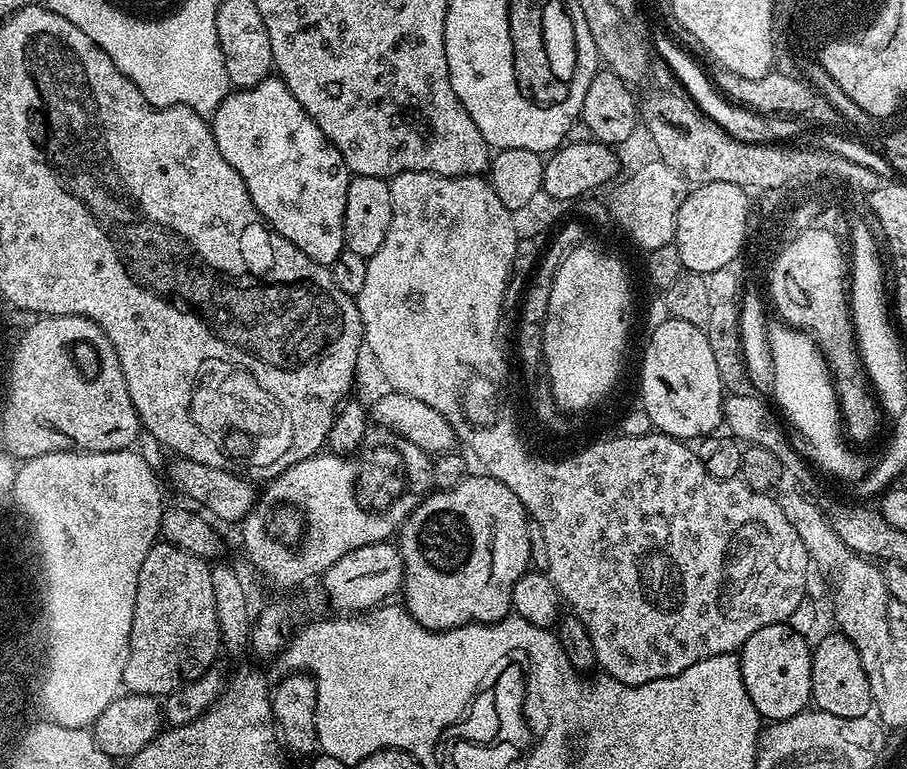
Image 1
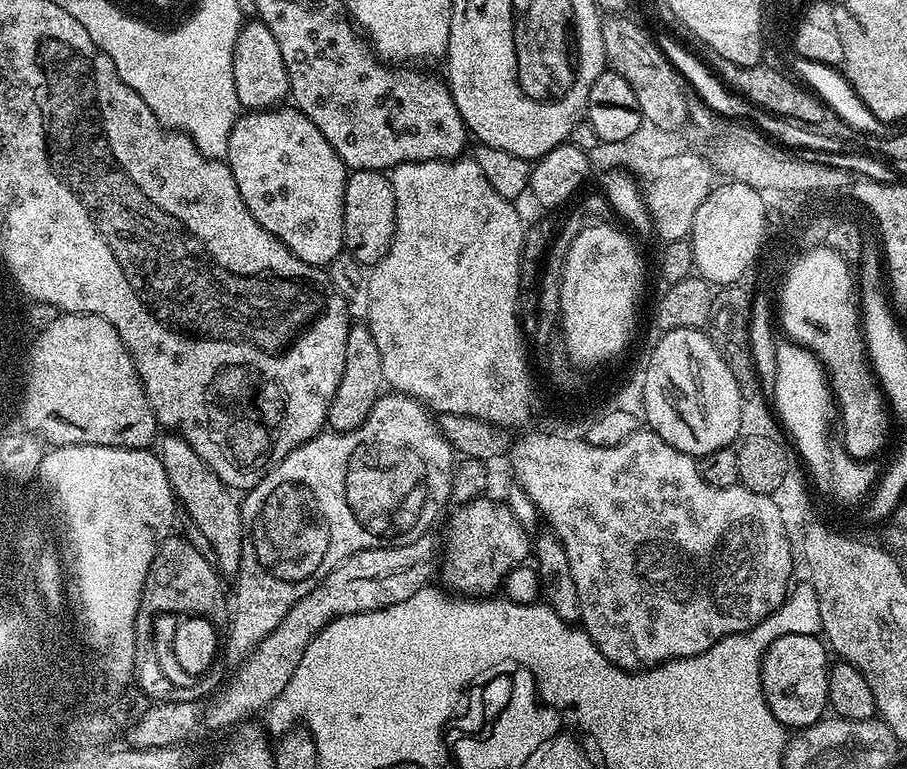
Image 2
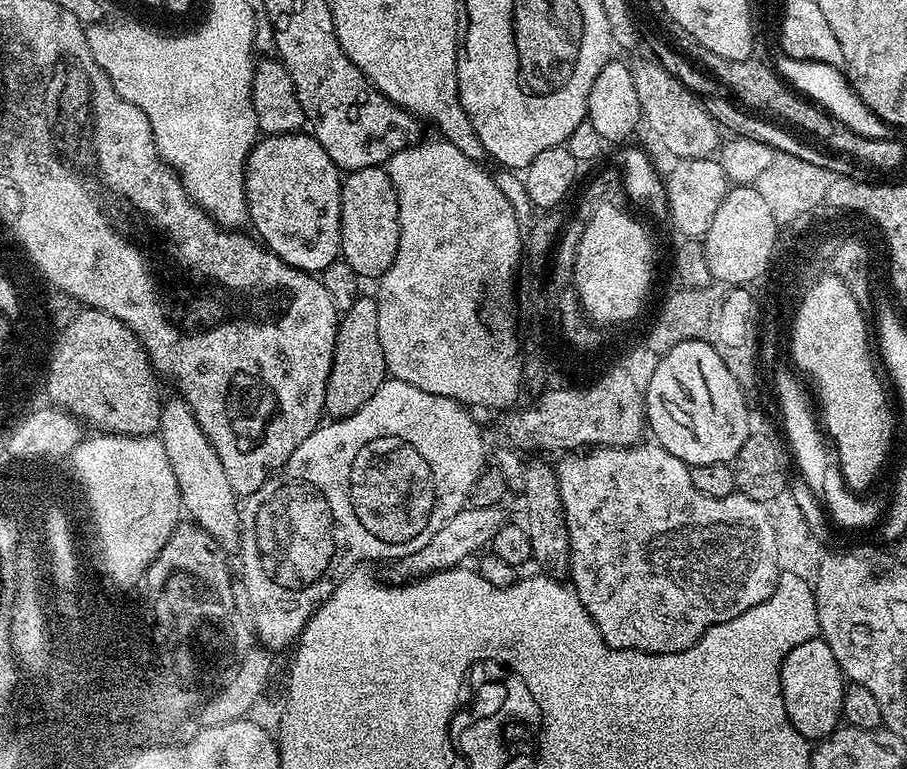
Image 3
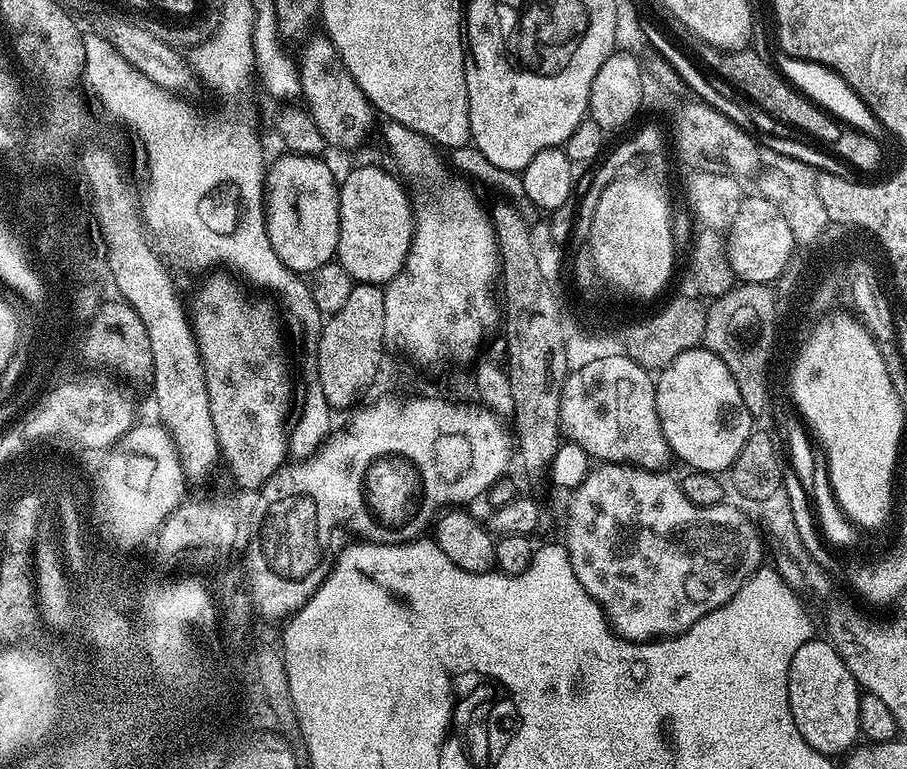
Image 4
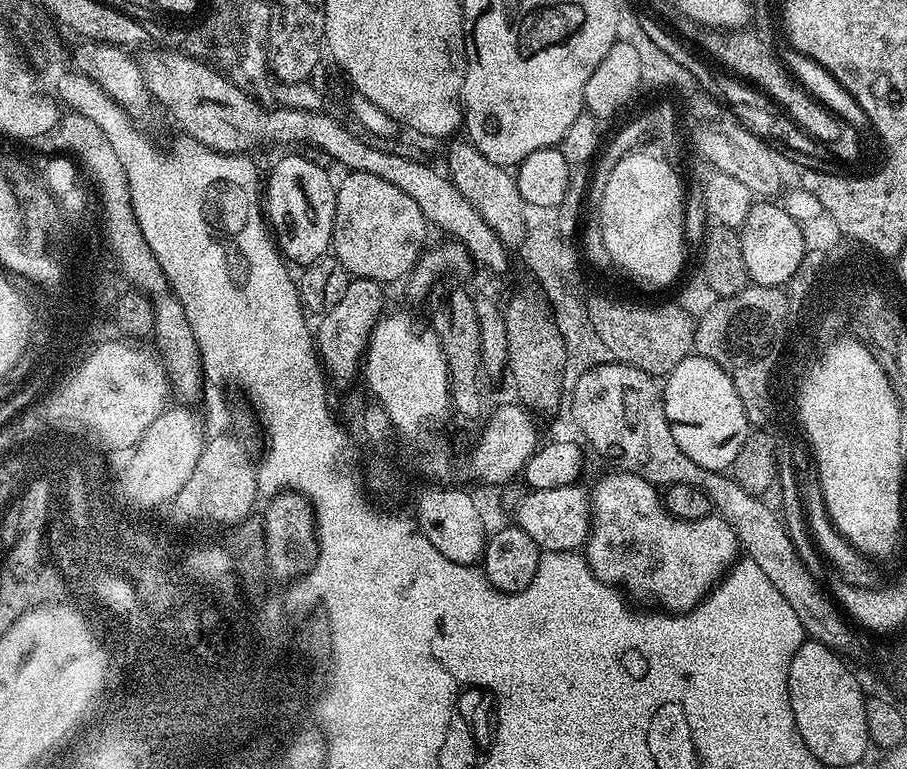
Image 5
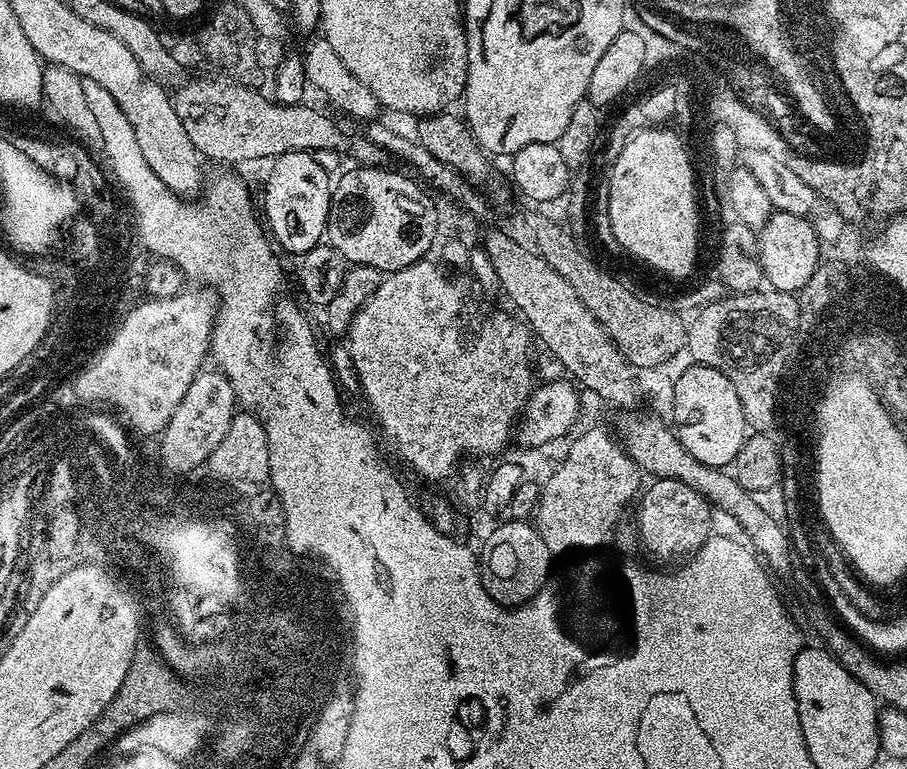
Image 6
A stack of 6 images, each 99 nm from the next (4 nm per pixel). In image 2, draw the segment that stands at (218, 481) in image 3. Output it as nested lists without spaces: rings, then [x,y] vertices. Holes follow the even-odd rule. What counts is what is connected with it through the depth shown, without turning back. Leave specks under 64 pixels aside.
[[[168,434],[165,437],[164,441],[159,441],[158,455],[179,507],[183,511],[184,508],[188,511],[193,526],[204,535],[205,542],[212,547],[211,555],[214,557],[215,567],[225,577],[235,577],[242,558],[244,532],[237,497],[232,497],[235,495],[218,478],[218,474],[214,474],[214,470],[210,470],[210,466],[206,466],[206,462],[202,462],[198,454],[194,454],[190,442],[175,434]]]

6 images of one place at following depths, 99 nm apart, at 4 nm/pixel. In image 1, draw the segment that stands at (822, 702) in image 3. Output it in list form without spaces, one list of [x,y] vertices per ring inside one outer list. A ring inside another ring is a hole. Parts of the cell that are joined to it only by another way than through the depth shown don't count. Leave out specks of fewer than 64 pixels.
[[[787,623],[762,626],[738,649],[742,682],[754,710],[768,722],[794,718],[805,711],[812,698],[812,648],[801,633]]]

